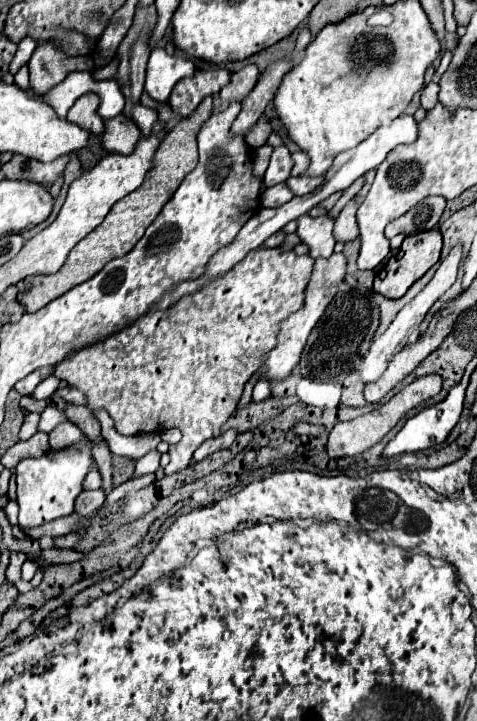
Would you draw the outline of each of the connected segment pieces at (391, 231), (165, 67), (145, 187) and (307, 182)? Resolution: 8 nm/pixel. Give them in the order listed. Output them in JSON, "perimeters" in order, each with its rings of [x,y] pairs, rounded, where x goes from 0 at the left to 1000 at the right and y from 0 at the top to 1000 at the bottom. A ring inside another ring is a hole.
{"perimeters":[[[[899,272],[891,277],[883,277],[878,283],[870,283],[866,291],[849,294],[845,300],[836,300],[832,305],[816,308],[807,316],[807,327],[824,330],[832,325],[874,325],[874,322],[891,322],[916,313],[929,291],[933,291],[933,275],[929,272]]],[[[321,67],[308,86],[304,125],[329,141],[350,141],[363,119],[392,105],[409,103],[409,89],[392,78],[354,78],[342,67]]],[[[430,136],[413,153],[384,164],[363,180],[350,183],[350,189],[342,191],[329,214],[325,214],[325,225],[321,233],[308,239],[304,252],[279,264],[275,269],[266,269],[262,275],[254,275],[233,294],[224,297],[224,302],[182,327],[174,330],[140,355],[136,366],[107,383],[61,383],[52,388],[44,388],[36,394],[36,416],[48,422],[48,427],[57,433],[78,433],[82,427],[90,427],[94,422],[103,422],[107,416],[115,416],[119,411],[136,408],[140,402],[149,402],[153,397],[187,388],[191,383],[199,383],[229,361],[237,358],[254,358],[262,355],[304,325],[308,313],[329,302],[329,297],[338,294],[338,288],[354,280],[354,275],[367,269],[367,264],[375,261],[375,255],[384,252],[384,247],[413,230],[413,183],[421,178],[421,172],[442,161],[442,136]]],[[[627,244],[627,247],[606,247],[602,250],[602,258],[610,261],[610,252],[614,252],[614,269],[631,272],[639,266],[652,266],[656,261],[665,261],[673,252],[677,252],[679,244],[658,245],[652,244]]]]}

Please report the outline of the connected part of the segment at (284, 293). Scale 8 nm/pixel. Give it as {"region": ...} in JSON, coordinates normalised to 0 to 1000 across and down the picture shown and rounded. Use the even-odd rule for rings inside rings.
{"region":[[[539,344],[518,352],[514,361],[493,366],[455,388],[438,388],[421,405],[384,411],[346,433],[312,433],[296,441],[291,460],[275,466],[283,449],[216,472],[212,477],[182,480],[111,508],[111,521],[136,527],[182,549],[187,566],[220,566],[241,583],[241,594],[258,605],[283,605],[300,599],[333,599],[375,594],[384,610],[358,619],[358,641],[346,646],[346,657],[388,652],[405,635],[409,621],[426,610],[463,602],[463,591],[493,571],[518,527],[547,510],[560,488],[581,480],[581,460],[589,444],[623,433],[639,416],[639,399],[656,374],[652,355],[623,355],[618,350],[585,350],[585,344]]]}

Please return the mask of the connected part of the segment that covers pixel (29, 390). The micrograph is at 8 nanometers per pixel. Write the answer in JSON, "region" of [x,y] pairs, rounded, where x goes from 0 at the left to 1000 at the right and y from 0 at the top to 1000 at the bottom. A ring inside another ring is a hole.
{"region":[[[75,513],[69,517],[55,521],[48,527],[36,530],[29,538],[40,544],[40,546],[48,546],[48,549],[65,549],[75,535],[86,528],[86,513]]]}

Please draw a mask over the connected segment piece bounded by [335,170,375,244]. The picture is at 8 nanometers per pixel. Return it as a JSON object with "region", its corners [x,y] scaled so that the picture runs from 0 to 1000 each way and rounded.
{"region":[[[778,236],[778,239],[765,241],[765,244],[769,244],[769,252],[765,252],[761,264],[715,291],[706,300],[706,305],[702,305],[702,333],[706,336],[723,338],[723,336],[736,336],[736,333],[744,333],[744,330],[753,327],[744,294],[748,294],[748,288],[757,286],[757,280],[765,277],[765,272],[769,272],[769,266],[774,266],[774,258],[778,258],[778,250],[782,250],[782,244],[786,244],[786,236]]]}

